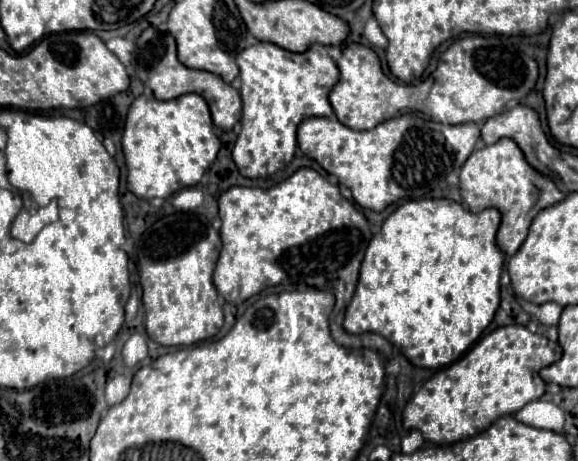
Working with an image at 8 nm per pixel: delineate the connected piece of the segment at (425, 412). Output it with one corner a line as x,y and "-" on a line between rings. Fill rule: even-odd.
523,325
497,327
483,335
459,361
437,371
403,411
405,429
419,429
425,441
449,445
485,431
495,419
513,415
545,393
539,371
561,359
559,343
531,333

